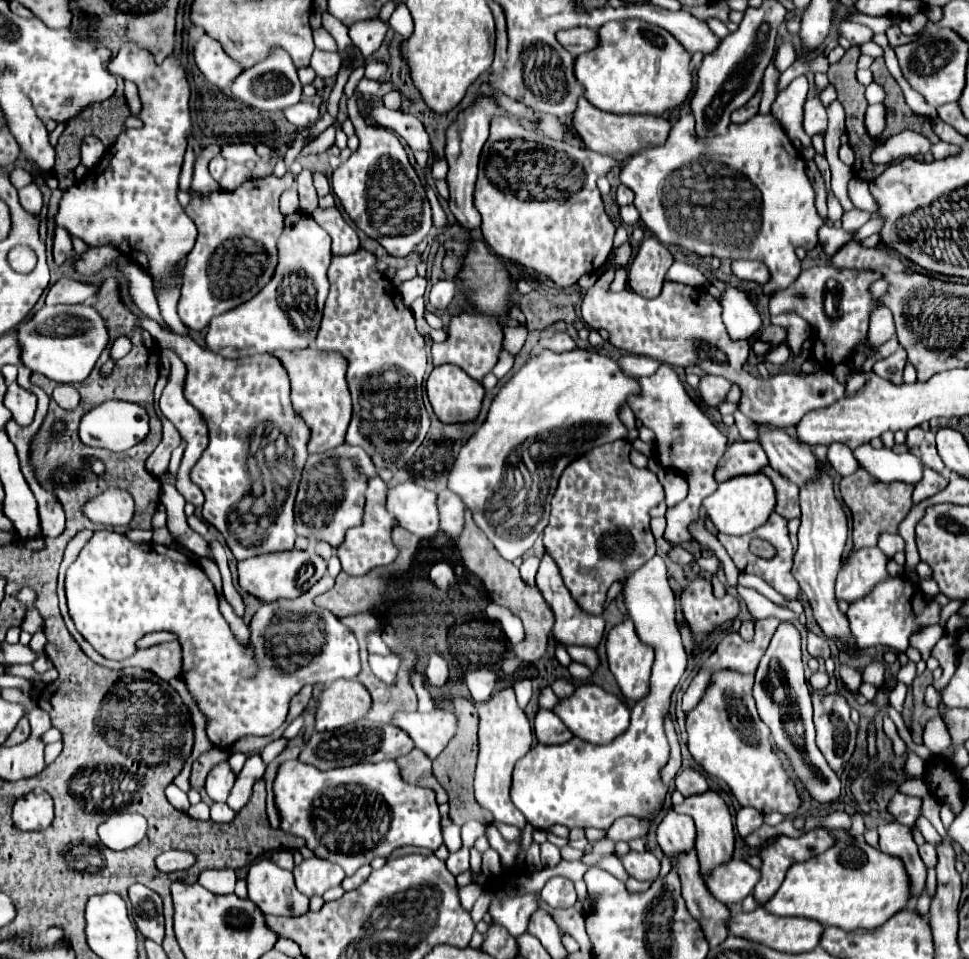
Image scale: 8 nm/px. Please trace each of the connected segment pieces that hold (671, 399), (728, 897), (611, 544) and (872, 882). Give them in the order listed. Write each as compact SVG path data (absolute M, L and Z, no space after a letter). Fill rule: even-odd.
M663 363L661 369L653 377L641 377L639 381L641 381L641 393L629 397L627 403L636 419L641 419L643 425L653 429L657 463L665 469L679 471L689 483L689 495L675 507L669 507L665 513L667 529L663 537L669 543L681 545L693 539L689 533L689 525L699 519L701 501L717 489L717 481L713 473L721 455L725 453L727 437L709 421L709 417L699 409L699 405L689 397L689 393L683 391L685 387L671 365ZM661 447L667 447L667 449L661 449Z
M733 859L729 865L717 867L711 877L705 877L709 891L723 903L741 903L761 879L761 871L747 861Z
M613 441L597 447L583 457L575 459L561 475L559 487L551 501L551 519L545 527L545 549L555 557L565 587L569 589L573 601L591 615L603 615L603 605L607 591L615 581L623 581L645 565L655 555L655 537L650 529L650 510L665 499L663 485L657 475L649 469L637 469L629 463L629 441Z
M859 837L837 841L825 853L793 865L775 897L765 903L765 909L773 915L807 917L825 927L835 925L853 931L881 927L889 917L905 909L909 901L911 881L905 865Z

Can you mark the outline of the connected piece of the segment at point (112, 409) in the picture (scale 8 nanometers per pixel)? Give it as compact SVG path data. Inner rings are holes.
M109 399L89 409L79 421L79 439L89 447L101 447L109 451L127 451L141 443L149 435L149 415L143 405L131 401Z

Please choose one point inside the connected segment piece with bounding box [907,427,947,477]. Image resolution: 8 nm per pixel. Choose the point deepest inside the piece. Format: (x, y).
(922, 444)

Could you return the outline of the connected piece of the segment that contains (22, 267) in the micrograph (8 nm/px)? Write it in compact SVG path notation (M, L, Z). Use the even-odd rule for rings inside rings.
M15 247L9 253L9 265L19 273L29 273L35 267L35 253L29 247Z

